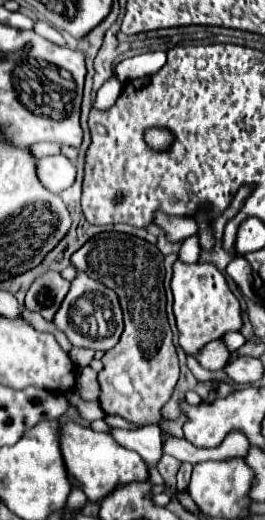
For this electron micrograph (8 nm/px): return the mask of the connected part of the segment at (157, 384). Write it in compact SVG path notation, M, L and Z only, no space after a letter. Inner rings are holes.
M101 232L97 236L93 236L89 242L85 242L71 256L71 264L77 268L77 272L85 272L91 278L95 278L97 282L101 282L103 286L115 290L117 296L119 296L123 318L125 318L125 330L121 334L121 340L111 352L105 352L103 370L99 372L99 378L97 378L99 386L101 386L99 404L101 404L103 412L121 416L121 418L125 418L129 422L135 422L137 426L145 426L145 424L151 424L151 422L157 424L159 418L161 418L161 408L169 400L169 396L173 392L173 386L177 384L177 378L179 378L177 350L173 346L171 328L169 328L167 314L165 314L165 288L163 288L165 266L163 266L163 254L159 252L157 246L153 246L153 244L149 244L149 242L145 242L145 240L137 238L137 236L119 234L119 232ZM119 376L129 376L131 378L131 396L121 396L117 392L115 380Z

